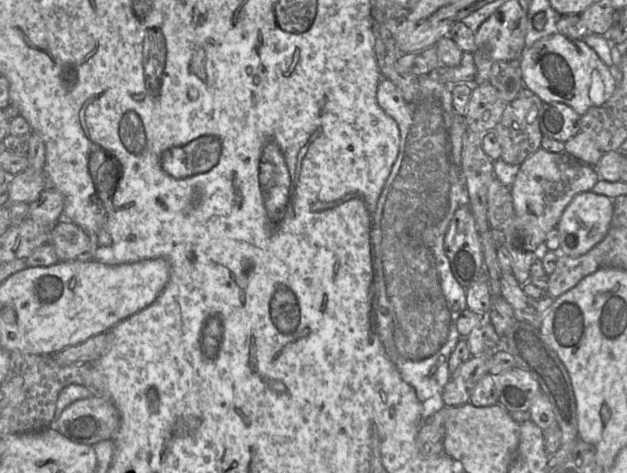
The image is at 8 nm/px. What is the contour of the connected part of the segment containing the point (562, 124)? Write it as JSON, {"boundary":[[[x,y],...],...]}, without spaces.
{"boundary":[[[544,103],[539,113],[543,136],[565,143],[580,131],[580,117],[565,103]]]}

